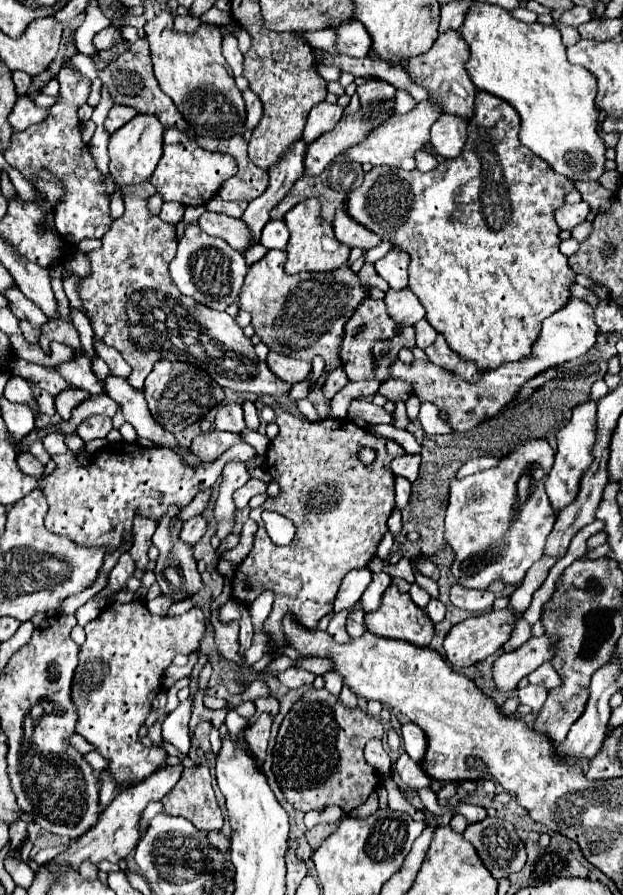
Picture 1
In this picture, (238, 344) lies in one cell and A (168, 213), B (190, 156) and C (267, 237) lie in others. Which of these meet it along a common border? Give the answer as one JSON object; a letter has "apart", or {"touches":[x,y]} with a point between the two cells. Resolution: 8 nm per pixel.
{"A":{"touches":[166,221]},"B":{"touches":[151,186]},"C":"apart"}

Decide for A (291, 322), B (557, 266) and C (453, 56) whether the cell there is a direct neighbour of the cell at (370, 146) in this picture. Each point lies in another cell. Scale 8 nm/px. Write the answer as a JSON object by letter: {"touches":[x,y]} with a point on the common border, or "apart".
{"A":"apart","B":{"touches":[395,166]},"C":{"touches":[436,105]}}

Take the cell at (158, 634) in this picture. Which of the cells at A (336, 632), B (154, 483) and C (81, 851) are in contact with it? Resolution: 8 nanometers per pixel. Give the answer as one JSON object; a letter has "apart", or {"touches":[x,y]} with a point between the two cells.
{"A":"apart","B":"apart","C":{"touches":[140,781]}}

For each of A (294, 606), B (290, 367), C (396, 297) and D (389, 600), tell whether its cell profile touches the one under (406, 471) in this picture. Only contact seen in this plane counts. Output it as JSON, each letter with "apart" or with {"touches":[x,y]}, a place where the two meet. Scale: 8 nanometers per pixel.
{"A":{"touches":[390,463]},"B":"apart","C":"apart","D":"apart"}

